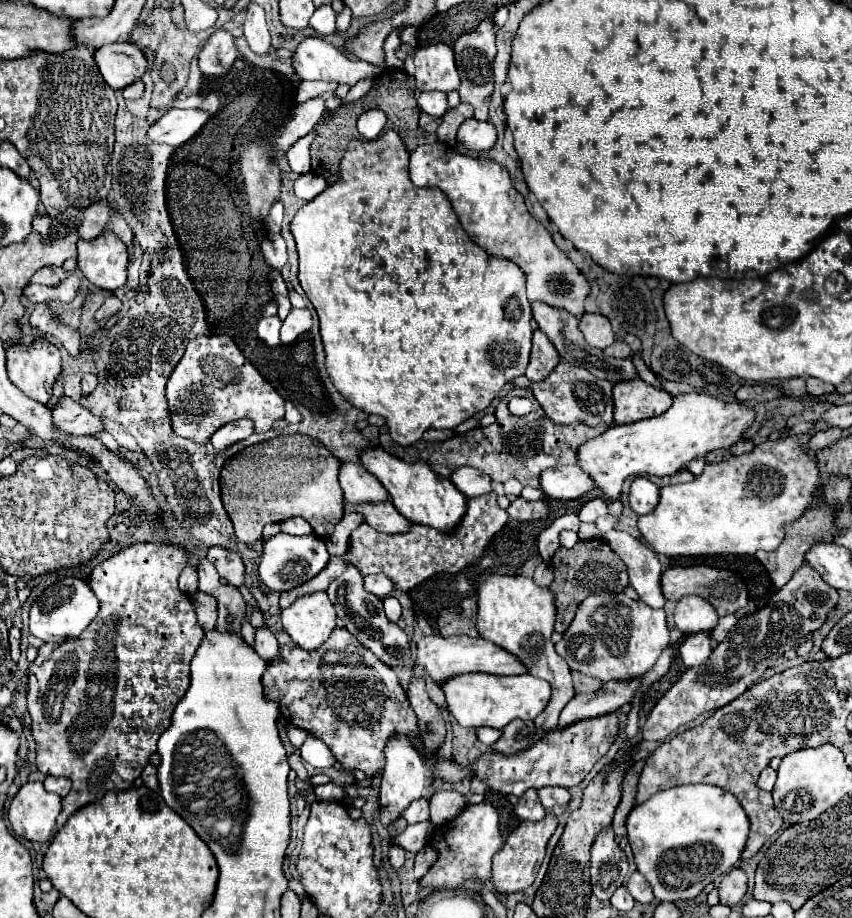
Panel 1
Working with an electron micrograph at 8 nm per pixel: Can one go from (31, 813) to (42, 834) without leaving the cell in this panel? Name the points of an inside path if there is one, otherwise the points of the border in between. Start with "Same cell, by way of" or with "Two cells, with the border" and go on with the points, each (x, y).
Same cell, by way of (42, 824)

